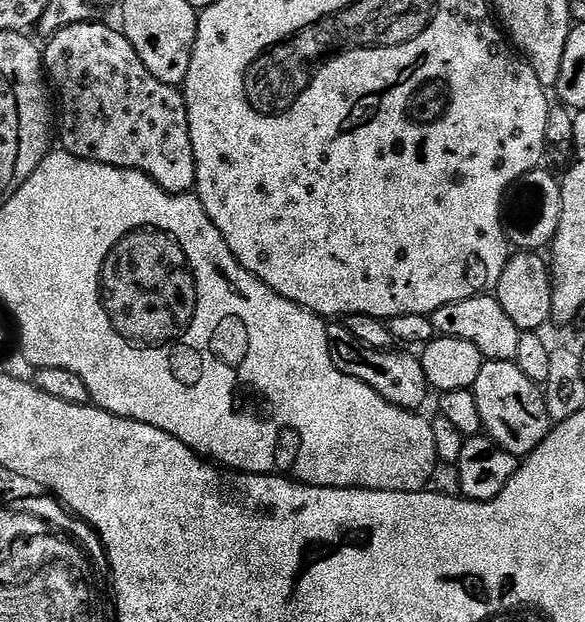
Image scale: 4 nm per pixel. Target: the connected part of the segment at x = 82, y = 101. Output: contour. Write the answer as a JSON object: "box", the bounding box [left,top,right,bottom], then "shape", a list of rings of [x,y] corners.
{"box":[41,23,195,196],"shape":[[[95,23],[65,26],[46,41],[47,48],[45,44],[41,52],[46,75],[55,79],[63,103],[63,121],[57,124],[58,139],[63,139],[62,151],[82,160],[144,172],[157,186],[175,196],[190,193],[195,187],[195,155],[182,91],[174,84],[153,78],[118,27]]]}

